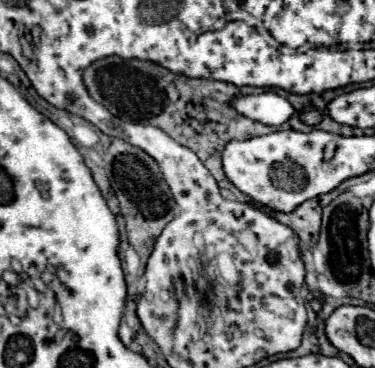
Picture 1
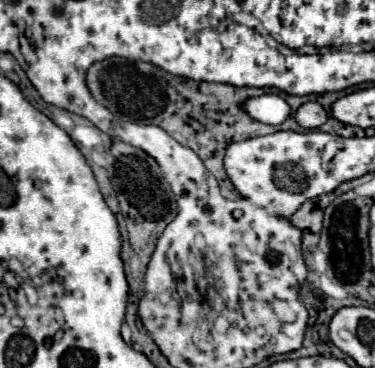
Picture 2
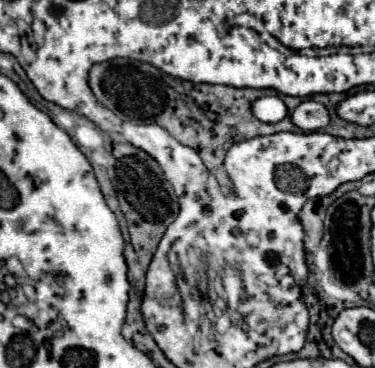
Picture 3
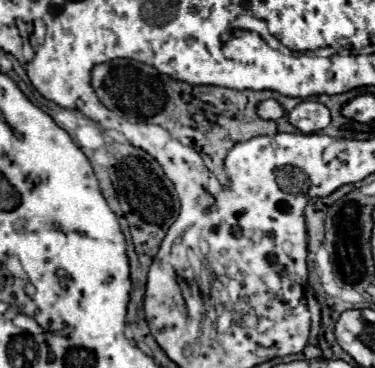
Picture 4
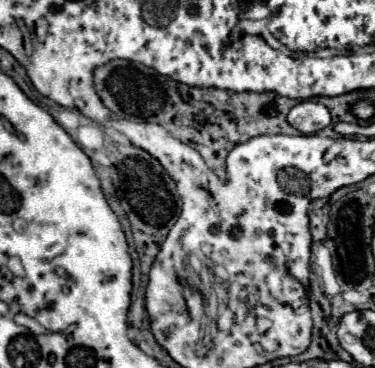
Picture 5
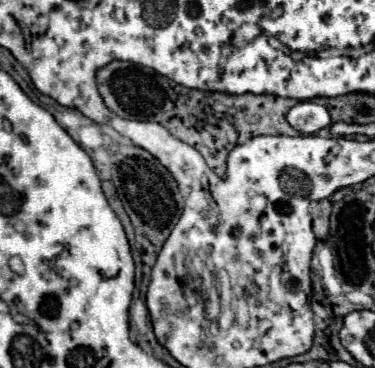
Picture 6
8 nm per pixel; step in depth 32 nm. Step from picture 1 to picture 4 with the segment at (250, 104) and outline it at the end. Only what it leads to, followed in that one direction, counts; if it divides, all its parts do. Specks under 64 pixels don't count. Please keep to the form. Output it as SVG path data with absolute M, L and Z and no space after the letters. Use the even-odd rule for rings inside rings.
M264 100L258 106L258 116L266 118L266 120L278 120L282 116L282 106L276 100Z

